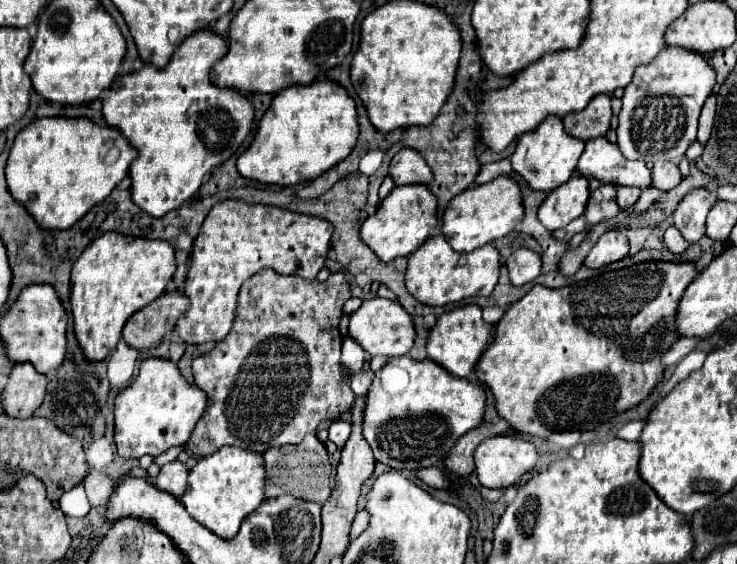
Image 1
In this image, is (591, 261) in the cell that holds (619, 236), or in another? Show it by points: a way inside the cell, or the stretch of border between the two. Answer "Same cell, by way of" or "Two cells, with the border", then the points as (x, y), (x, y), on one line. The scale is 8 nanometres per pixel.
Same cell, by way of (619, 245), (593, 255)

